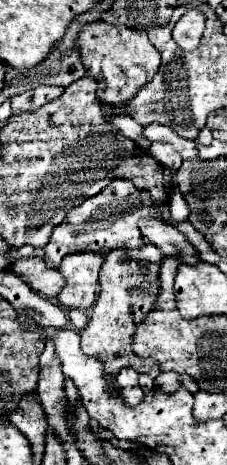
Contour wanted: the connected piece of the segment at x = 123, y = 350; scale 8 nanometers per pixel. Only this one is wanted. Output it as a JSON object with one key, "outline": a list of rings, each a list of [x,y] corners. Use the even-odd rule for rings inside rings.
{"outline":[[[144,244],[138,250],[118,248],[110,252],[102,264],[100,294],[96,306],[92,308],[92,318],[88,322],[88,328],[80,332],[80,338],[84,344],[82,350],[88,350],[92,356],[102,360],[110,376],[116,376],[122,366],[130,366],[136,372],[150,374],[154,378],[160,374],[156,362],[136,358],[136,354],[130,348],[132,328],[136,328],[136,324],[144,320],[144,312],[148,312],[148,308],[152,308],[156,300],[156,288],[158,288],[156,276],[158,276],[160,260],[162,260],[160,250],[154,244]]]}

